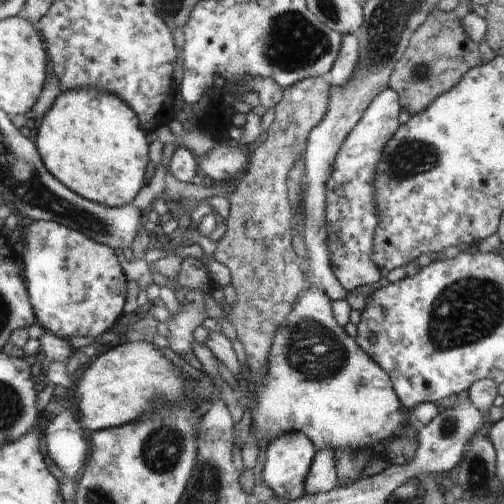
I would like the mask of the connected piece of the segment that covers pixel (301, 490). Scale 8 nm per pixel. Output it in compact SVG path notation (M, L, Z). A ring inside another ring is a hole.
M288 432L276 440L269 442L265 449L265 461L258 473L263 483L263 494L282 497L286 502L301 499L305 495L305 481L312 470L313 459L316 458L317 448L310 438L302 432Z

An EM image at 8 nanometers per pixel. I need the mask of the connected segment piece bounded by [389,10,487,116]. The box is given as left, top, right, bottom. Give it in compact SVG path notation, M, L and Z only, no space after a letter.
M434 10L421 27L414 32L406 52L398 60L389 78L389 87L397 92L403 108L410 115L420 114L450 88L454 88L466 71L486 64L480 44L474 44L465 32L462 19L455 12Z

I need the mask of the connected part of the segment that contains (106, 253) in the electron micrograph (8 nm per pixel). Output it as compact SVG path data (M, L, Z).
M32 221L25 226L26 250L22 254L24 263L24 279L28 286L29 300L37 323L46 331L69 339L71 336L90 336L96 338L106 332L122 314L126 306L126 278L122 274L120 262L109 245L92 240L78 229L68 228L52 221Z

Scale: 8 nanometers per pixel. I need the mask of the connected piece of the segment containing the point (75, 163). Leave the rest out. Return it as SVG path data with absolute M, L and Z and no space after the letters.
M92 88L61 93L45 112L34 137L44 166L63 185L67 185L86 200L120 208L132 202L144 184L144 170L148 166L148 142L141 127L141 117L110 92Z

